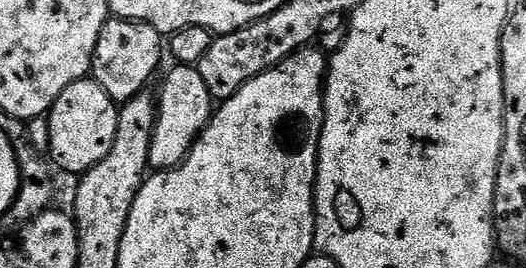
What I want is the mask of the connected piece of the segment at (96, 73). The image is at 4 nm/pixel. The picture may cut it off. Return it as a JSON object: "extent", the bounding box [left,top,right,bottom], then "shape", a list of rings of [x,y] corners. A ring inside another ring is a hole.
{"extent":[90,16,165,104],"shape":[[[111,16],[101,28],[101,36],[93,52],[90,77],[109,92],[116,104],[122,104],[148,89],[147,81],[154,76],[162,54],[165,54],[164,35],[148,22],[132,22],[129,18]]]}

